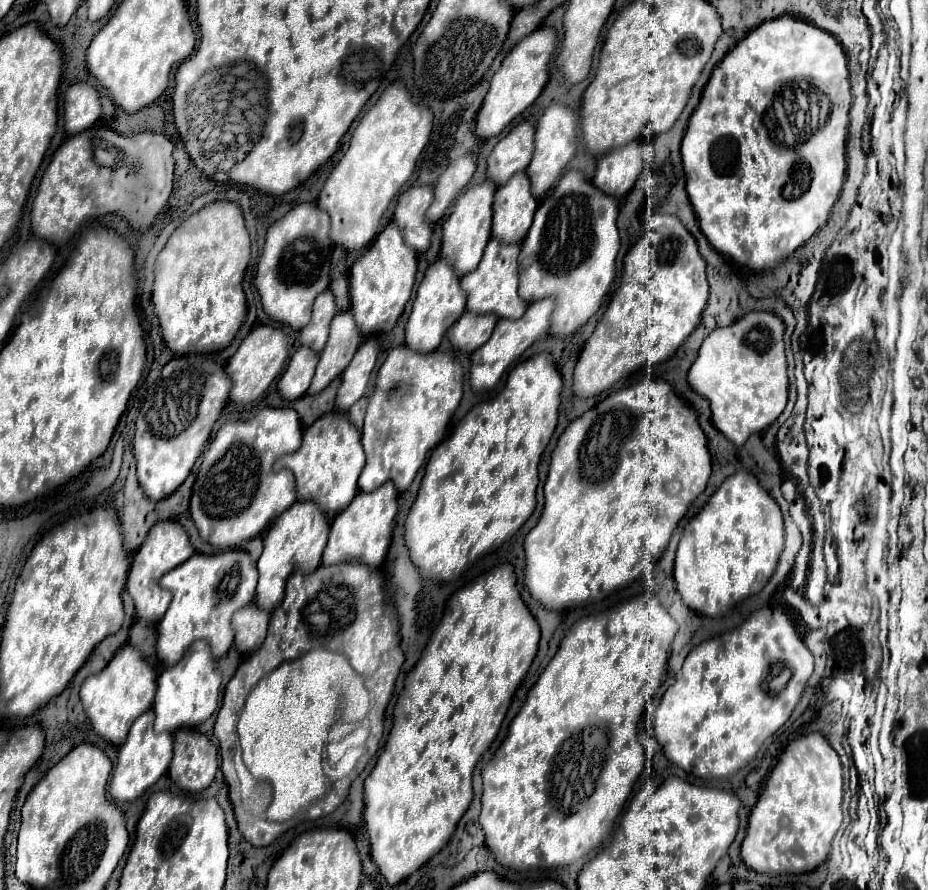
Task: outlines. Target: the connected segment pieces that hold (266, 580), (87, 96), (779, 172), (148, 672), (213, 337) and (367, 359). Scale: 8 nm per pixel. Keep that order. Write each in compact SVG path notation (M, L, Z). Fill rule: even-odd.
M295 501L293 507L289 507L281 517L275 519L275 523L269 527L265 535L265 547L259 557L259 585L257 585L257 597L255 605L259 609L273 611L277 607L277 597L285 597L285 583L289 575L299 569L303 575L309 575L321 565L321 555L327 543L329 535L329 519L313 501Z
M73 83L65 93L65 131L77 135L89 129L101 115L99 93L87 83Z
M781 15L781 17L777 17L777 19L773 19L773 21L765 21L765 23L761 23L761 25L759 25L759 27L755 27L755 29L753 29L753 31L751 31L751 33L749 33L749 35L747 35L747 37L745 37L745 39L743 39L743 41L739 41L739 43L737 43L737 45L735 45L735 47L733 47L733 49L731 49L731 51L729 51L729 53L727 53L727 55L725 55L725 59L723 59L723 61L721 61L721 63L719 63L719 65L717 65L717 67L715 67L715 71L713 71L713 75L711 75L711 79L709 79L709 83L707 83L707 87L705 87L705 91L703 91L703 97L701 97L701 101L699 101L699 105L697 105L697 109L695 109L695 111L693 111L693 115L691 115L691 119L689 119L689 125L687 125L687 131L685 131L685 137L683 137L683 143L681 143L681 157L683 157L683 169L685 169L685 177L687 177L687 185L685 185L685 189L687 189L687 195L689 195L689 201L691 201L691 205L693 205L693 209L695 209L695 215L697 215L697 219L699 219L699 225L701 225L701 231L703 231L703 233L705 233L705 237L707 237L707 239L709 239L709 243L711 243L711 245L713 245L713 247L715 247L715 249L717 249L717 251L719 251L719 253L723 253L723 255L729 255L729 257L731 257L731 259L735 259L735 261L737 261L737 263L739 263L739 265L745 265L745 267L749 267L749 269L753 269L753 271L763 271L763 269L773 269L773 267L777 267L777 265L779 265L779 263L781 263L781 261L783 261L783 259L787 259L787 257L789 257L789 255L791 255L791 253L793 253L793 251L795 251L795 249L797 249L797 247L801 247L801 245L803 245L803 243L805 243L805 241L807 241L807 239L809 239L809 237L813 237L813 233L817 233L817 229L821 229L821 225L825 225L825 221L827 221L827 217L829 217L829 211L831 211L831 207L833 207L833 203L835 203L835 201L837 201L837 197L839 197L839 191L841 191L841 185L843 185L843 179L845 179L845 141L847 141L847 125L849 125L849 107L851 107L851 85L849 85L849 69L847 69L847 55L845 55L845 51L843 51L843 47L841 47L841 43L839 43L839 41L837 41L837 39L835 39L835 37L833 37L833 35L831 35L831 33L827 33L827 31L823 31L823 29L819 29L819 27L815 27L815 25L811 25L811 23L805 23L805 21L801 21L801 19L795 19L795 17L791 17L791 15ZM799 79L803 79L803 81L809 81L809 83L811 83L811 85L813 85L813 87L817 87L817 89L819 89L819 91L821 91L821 93L823 93L823 95L827 95L827 97L829 97L829 101L831 101L831 111L833 111L833 115L829 115L829 121L827 121L827 123L825 123L825 127L823 127L823 125L819 125L819 127L807 127L807 129L805 129L805 133L803 133L803 131L801 131L801 129L797 129L797 127L795 127L795 119L797 119L797 115L795 115L795 111L793 111L793 109L791 109L791 111L789 111L789 109L787 109L787 107L785 107L785 105L787 105L787 101L789 101L789 99L787 99L787 97L789 97L789 93L785 93L785 91L782 91L782 90L783 90L783 89L784 89L784 88L785 88L785 85L787 85L787 83L789 83L789 82L796 82L796 81L799 81Z
M125 645L115 653L115 657L103 671L85 679L81 687L81 701L85 713L89 713L95 733L105 737L113 745L123 745L133 721L147 709L151 709L155 689L157 689L157 671L145 661L139 649L135 649L133 645Z
M231 201L205 205L173 231L155 263L151 301L165 345L175 356L214 354L231 345L247 313L241 281L249 253L241 209Z
M369 339L359 345L355 357L343 371L341 387L335 399L335 405L339 411L347 411L355 401L359 401L365 395L375 361L377 361L377 343Z

